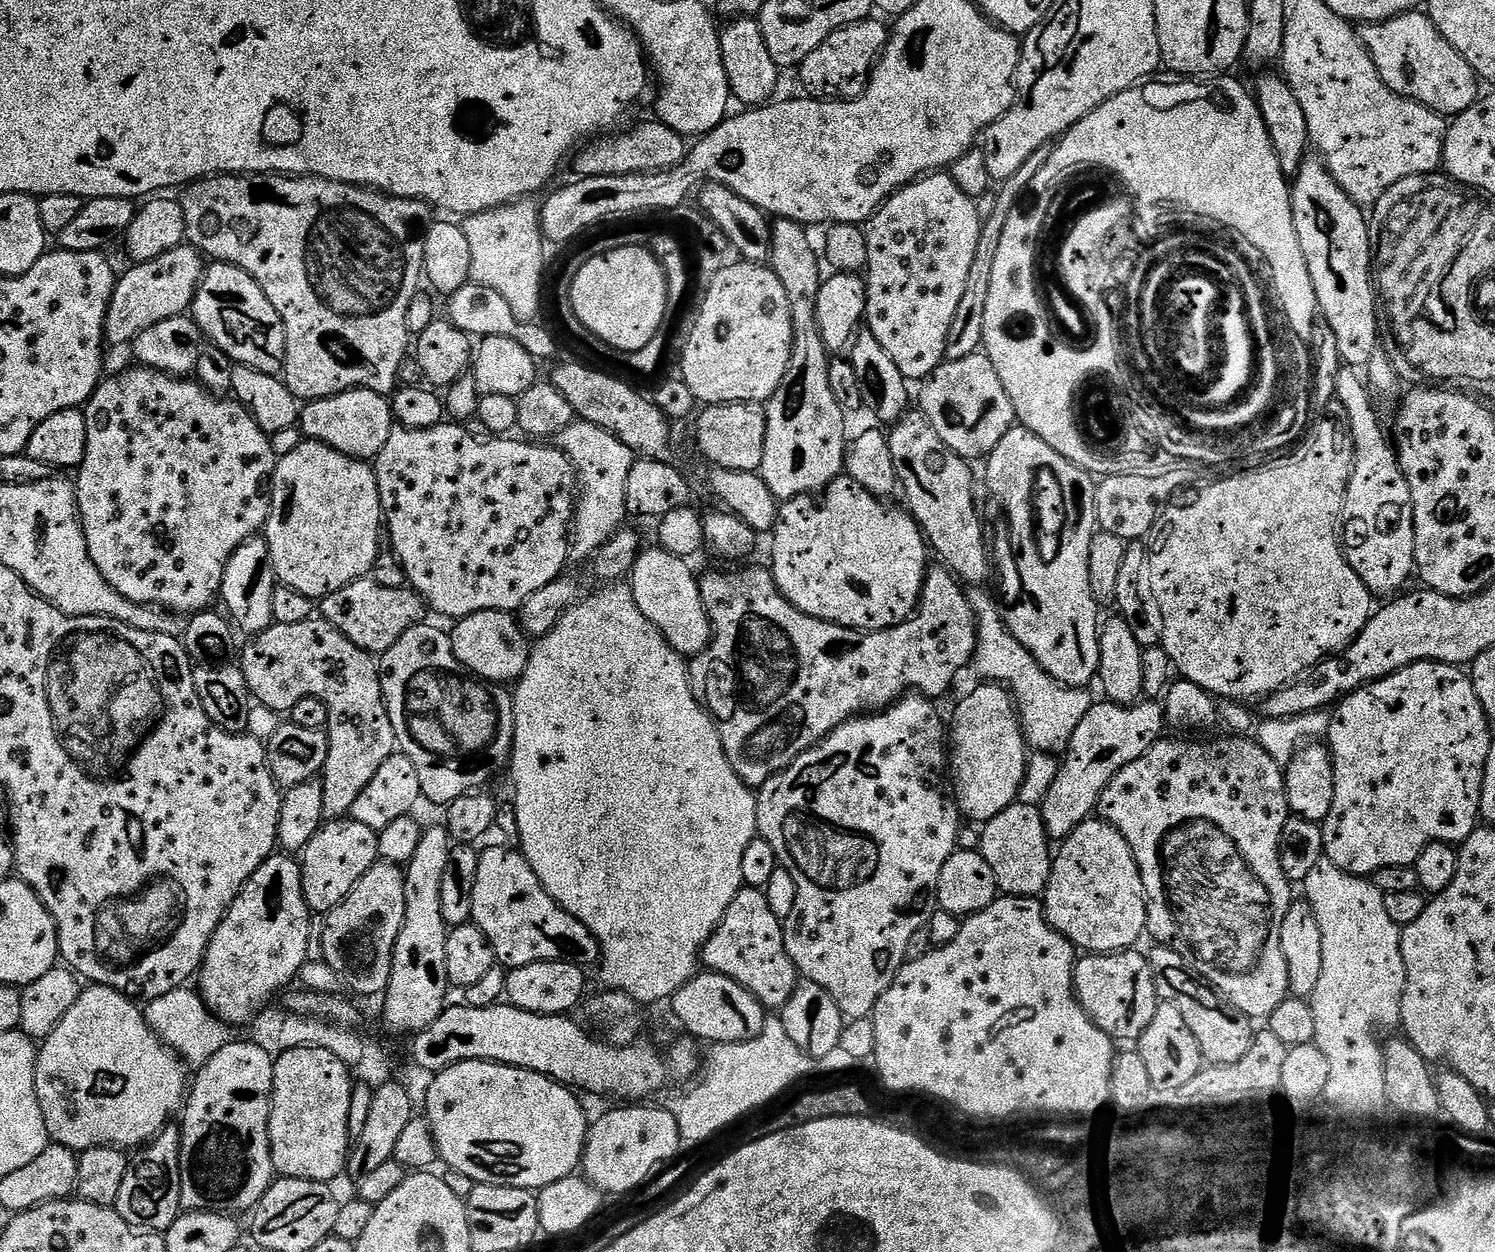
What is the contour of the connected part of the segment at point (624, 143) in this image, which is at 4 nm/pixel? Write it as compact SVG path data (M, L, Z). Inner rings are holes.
M659 122L640 124L629 132L619 132L593 139L575 153L574 161L576 160L576 168L580 171L577 173L581 177L633 176L639 172L666 172L669 168L680 167L690 151L685 137Z

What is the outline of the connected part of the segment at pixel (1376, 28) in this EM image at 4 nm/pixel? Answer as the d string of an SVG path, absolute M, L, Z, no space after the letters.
M1423 11L1403 12L1389 20L1379 20L1377 24L1364 24L1359 34L1361 42L1368 47L1381 82L1394 90L1394 94L1417 100L1445 118L1454 118L1476 103L1476 71L1446 38L1442 38Z

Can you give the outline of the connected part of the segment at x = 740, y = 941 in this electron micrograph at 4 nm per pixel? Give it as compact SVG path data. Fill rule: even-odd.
M745 886L734 902L730 902L716 932L704 944L702 964L707 971L734 978L738 986L750 990L750 994L754 994L754 998L768 1010L783 1008L798 983L794 962L790 954L786 954L783 923L774 910L770 910L770 902L766 902L759 888Z

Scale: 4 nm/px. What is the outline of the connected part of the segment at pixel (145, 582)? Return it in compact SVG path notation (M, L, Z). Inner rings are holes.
M135 366L120 372L117 376L101 379L95 394L88 399L83 409L86 418L86 454L74 476L76 486L76 510L80 513L80 524L86 534L86 546L94 566L98 572L122 598L135 604L151 604L154 608L163 608L177 614L195 614L211 609L212 599L215 601L220 594L222 574L226 562L242 546L263 529L268 522L268 515L272 513L272 498L270 495L270 481L276 471L278 457L272 449L269 433L263 432L254 422L242 405L234 398L221 398L192 378L177 378L168 376L153 368Z

